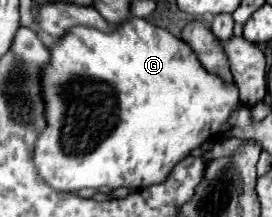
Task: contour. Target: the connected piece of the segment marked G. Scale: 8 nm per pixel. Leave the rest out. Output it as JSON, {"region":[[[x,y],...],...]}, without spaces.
{"region":[[[138,17],[114,27],[112,33],[74,27],[50,53],[50,63],[42,71],[48,127],[36,143],[34,163],[42,179],[58,191],[80,191],[82,187],[144,189],[164,183],[176,163],[220,135],[230,115],[242,105],[234,81],[226,83],[208,73],[182,39]]]}

